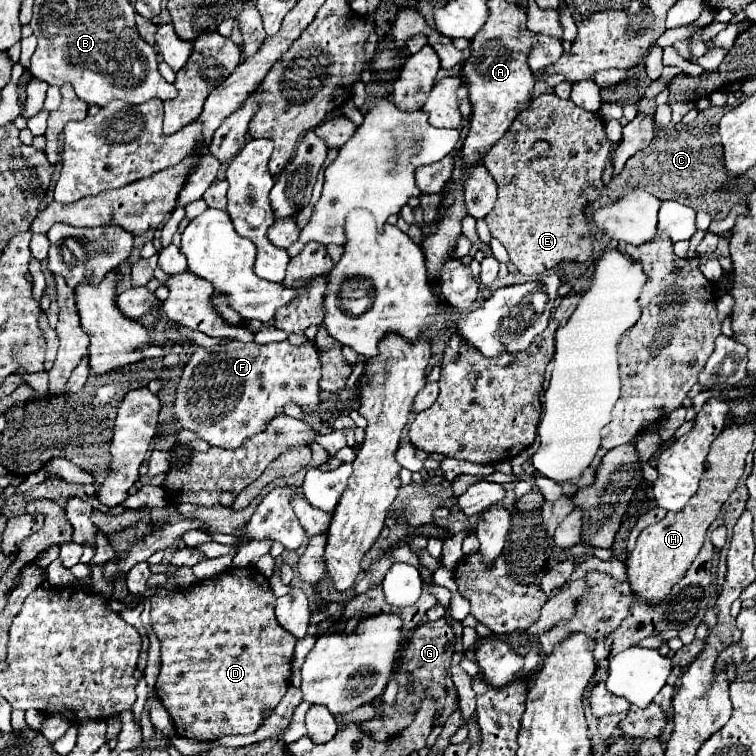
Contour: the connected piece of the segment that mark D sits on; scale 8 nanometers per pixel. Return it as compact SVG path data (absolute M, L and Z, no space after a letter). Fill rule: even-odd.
M230 567L176 595L152 597L150 623L162 643L156 695L166 707L178 737L206 741L224 735L254 733L262 725L264 713L274 711L280 703L290 685L296 637L278 625L274 603L276 595L270 583L256 567Z

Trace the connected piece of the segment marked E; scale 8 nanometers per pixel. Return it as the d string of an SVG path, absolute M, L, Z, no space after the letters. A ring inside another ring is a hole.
M550 93L536 97L530 109L522 111L512 121L504 137L496 141L496 145L486 153L482 165L498 183L498 199L484 221L492 237L496 237L506 247L510 261L516 265L520 273L538 275L554 269L562 261L586 263L592 259L592 237L584 209L602 193L602 173L610 157L610 151L612 141L606 137L604 121L598 113L584 111L572 101L564 101ZM536 141L546 141L550 145L546 155L534 153Z

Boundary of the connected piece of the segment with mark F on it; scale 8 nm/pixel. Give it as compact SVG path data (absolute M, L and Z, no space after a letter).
M228 341L214 347L198 347L192 353L188 365L182 371L176 389L174 401L174 415L182 423L184 429L196 433L200 439L210 443L212 447L222 449L236 449L244 443L244 439L252 437L254 433L264 431L268 421L276 415L284 413L284 405L288 401L298 401L302 409L316 409L320 403L320 361L314 345L306 341L302 347L284 343L242 343L242 341Z

